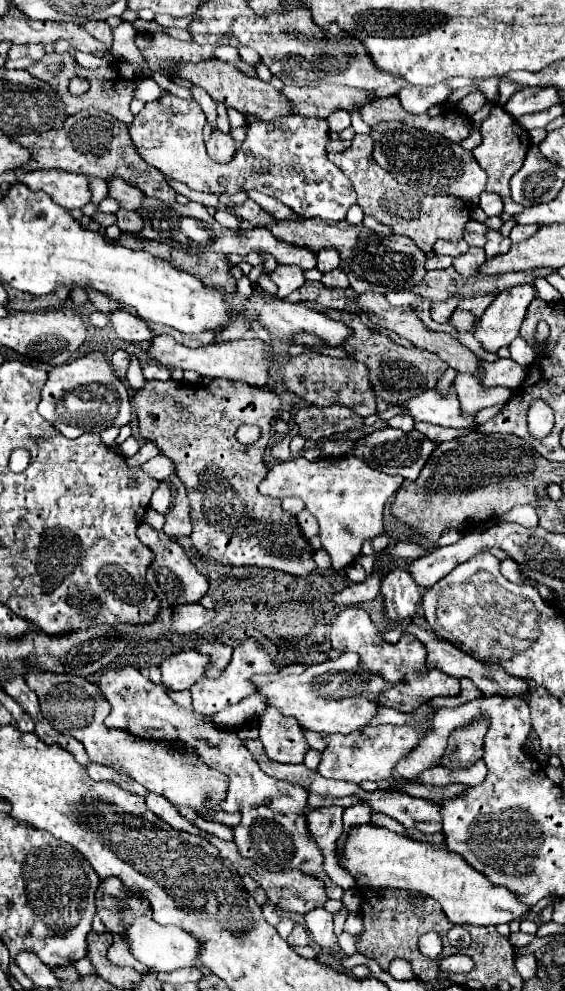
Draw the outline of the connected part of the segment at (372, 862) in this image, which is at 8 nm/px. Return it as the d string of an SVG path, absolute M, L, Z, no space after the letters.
M356 825L346 833L342 851L336 849L338 865L348 869L356 879L356 887L374 889L404 889L420 893L438 901L454 923L472 925L498 925L520 919L528 913L528 905L522 905L516 895L504 887L492 885L482 873L474 871L458 853L452 853L446 843L424 843L404 835L392 833L386 827Z

